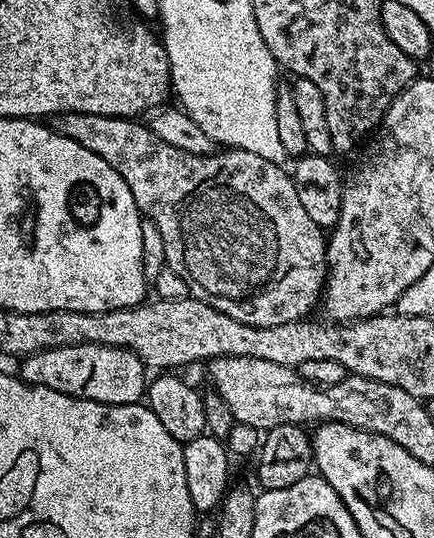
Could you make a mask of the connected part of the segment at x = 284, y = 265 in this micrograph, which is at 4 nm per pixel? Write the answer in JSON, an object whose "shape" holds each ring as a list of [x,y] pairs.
{"shape":[[[55,113],[49,118],[49,127],[60,135],[70,137],[76,143],[88,147],[100,159],[104,159],[128,183],[128,191],[132,191],[132,199],[136,203],[139,213],[143,218],[151,220],[160,231],[160,236],[164,239],[164,265],[171,269],[190,288],[189,296],[198,301],[208,303],[216,307],[216,311],[224,311],[224,315],[232,315],[240,323],[248,323],[252,327],[276,327],[280,323],[292,323],[309,318],[314,309],[314,304],[319,304],[324,293],[324,286],[328,276],[326,267],[326,250],[328,241],[325,241],[323,230],[318,228],[312,219],[308,219],[308,214],[304,212],[304,207],[300,199],[296,196],[293,176],[289,172],[285,173],[282,165],[272,163],[268,159],[260,159],[260,155],[252,155],[252,151],[243,149],[223,148],[208,155],[192,155],[180,147],[172,147],[160,139],[146,128],[141,120],[128,117],[105,117],[104,115],[92,115],[91,113]]]}

